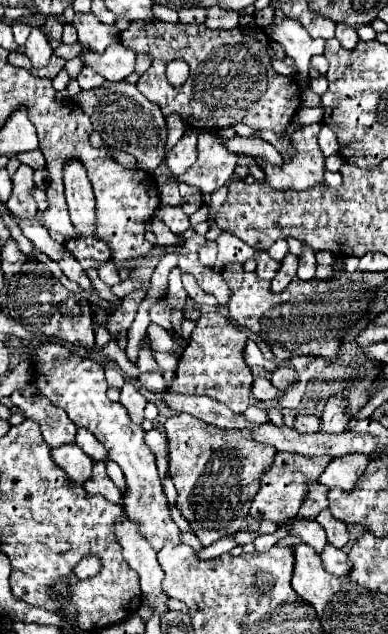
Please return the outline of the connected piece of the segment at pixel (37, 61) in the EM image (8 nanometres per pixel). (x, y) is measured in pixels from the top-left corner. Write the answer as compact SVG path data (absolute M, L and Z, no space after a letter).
M33 28L27 42L25 42L25 54L29 56L33 68L41 68L49 64L49 58L53 54L51 44L47 42L45 34L39 28Z

